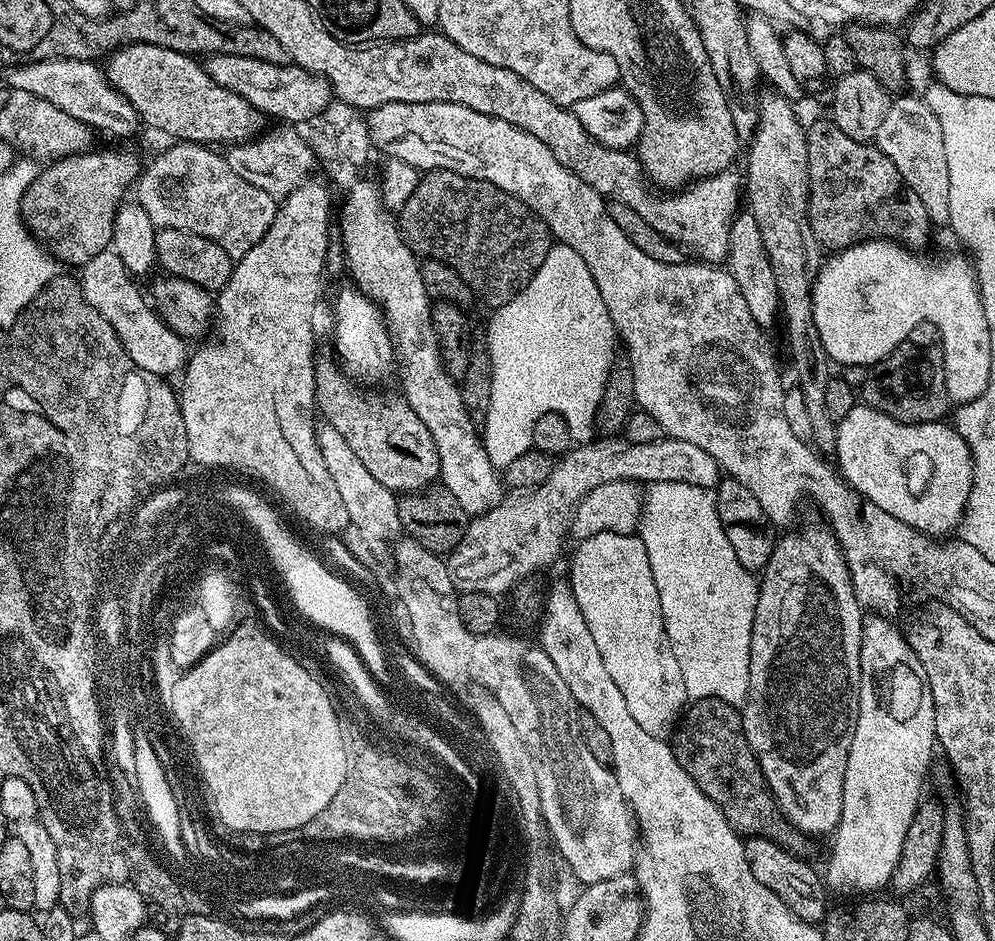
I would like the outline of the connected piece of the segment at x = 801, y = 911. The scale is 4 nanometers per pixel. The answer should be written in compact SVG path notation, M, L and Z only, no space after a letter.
M761 836L747 837L744 840L744 849L746 862L750 862L750 871L754 878L758 878L758 882L762 882L762 886L778 894L778 898L782 898L782 902L786 902L786 906L790 906L790 910L808 924L819 925L823 921L830 911L830 893L819 871L815 872L806 861L799 860L795 851Z

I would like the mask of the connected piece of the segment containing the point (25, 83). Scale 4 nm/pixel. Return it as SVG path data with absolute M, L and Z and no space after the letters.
M37 58L7 69L2 80L11 90L26 90L26 94L38 94L38 98L46 98L50 106L66 110L70 118L78 118L97 133L109 132L112 136L134 135L142 128L141 118L134 110L134 106L108 80L101 65L99 68L88 60L80 59Z

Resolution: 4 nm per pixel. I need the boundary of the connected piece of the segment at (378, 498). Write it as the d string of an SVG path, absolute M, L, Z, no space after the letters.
M324 426L324 429L319 429L318 439L322 449L322 458L326 462L326 470L330 470L330 478L334 478L334 486L338 486L338 498L346 505L347 523L351 527L352 524L356 527L357 534L366 543L373 544L376 548L384 548L389 543L389 547L402 532L397 493L390 491L386 486L382 486L382 482L378 482L378 478L374 478L374 474L370 474L370 470L366 470L366 466L362 466L358 454L354 454L354 450L350 450L346 438L342 438L342 434L338 434L338 430L334 430L331 426Z

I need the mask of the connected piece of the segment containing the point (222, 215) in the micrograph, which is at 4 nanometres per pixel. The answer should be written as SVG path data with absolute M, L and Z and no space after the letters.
M176 142L161 156L147 161L135 185L135 199L150 214L157 229L173 228L210 238L234 258L245 256L270 230L276 217L277 197L250 186L230 170L227 159L215 147Z

